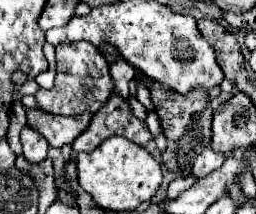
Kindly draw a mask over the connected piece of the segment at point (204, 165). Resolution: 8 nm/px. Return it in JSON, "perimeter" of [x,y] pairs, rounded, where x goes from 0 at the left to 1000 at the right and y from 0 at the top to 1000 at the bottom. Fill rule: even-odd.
{"perimeter":[[[797,687],[797,706],[766,734],[766,762],[758,762],[758,799],[750,799],[750,818],[758,818],[766,836],[781,836],[781,827],[797,827],[797,818],[844,799],[852,780],[867,780],[875,743],[883,743],[875,715],[844,715],[844,706],[828,706],[820,687]]]}

